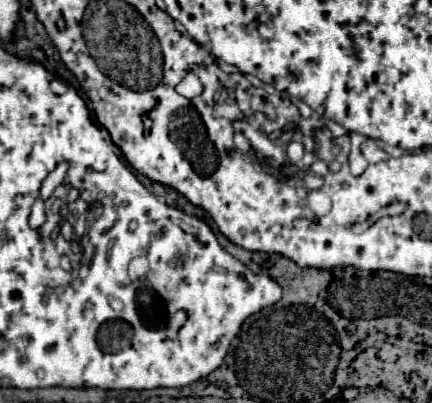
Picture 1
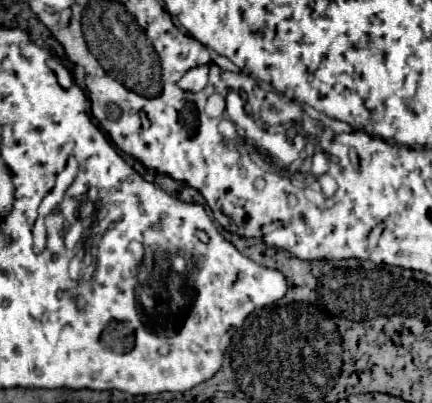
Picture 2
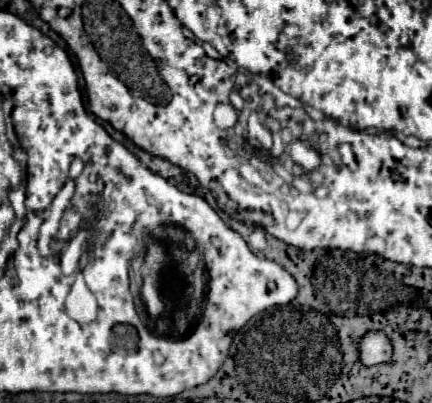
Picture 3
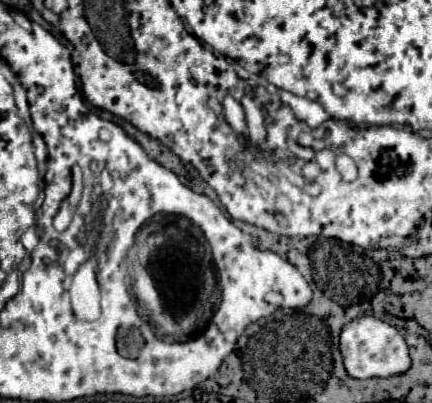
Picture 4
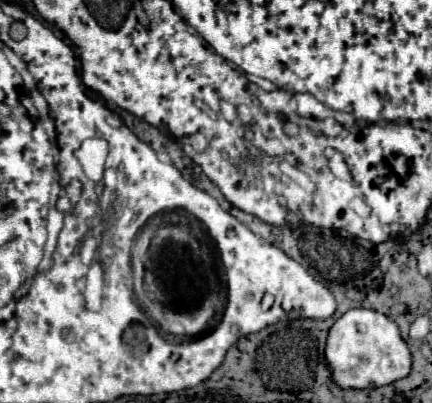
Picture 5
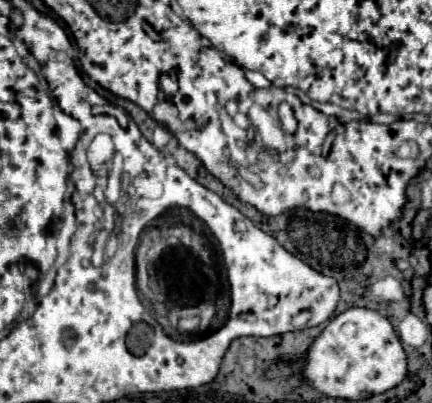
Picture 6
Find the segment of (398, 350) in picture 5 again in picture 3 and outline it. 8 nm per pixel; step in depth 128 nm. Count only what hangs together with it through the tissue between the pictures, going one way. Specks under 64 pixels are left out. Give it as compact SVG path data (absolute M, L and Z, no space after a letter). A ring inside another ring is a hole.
M368 330L358 342L358 354L360 354L360 362L370 368L376 364L390 362L394 348L390 338L382 330Z

